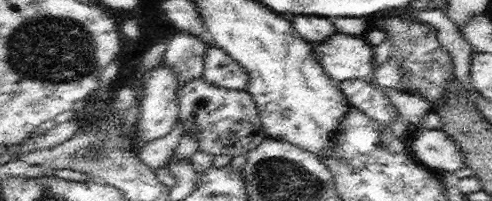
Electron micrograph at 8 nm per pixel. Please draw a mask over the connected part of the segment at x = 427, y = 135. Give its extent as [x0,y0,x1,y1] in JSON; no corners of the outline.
[410,128,467,173]

